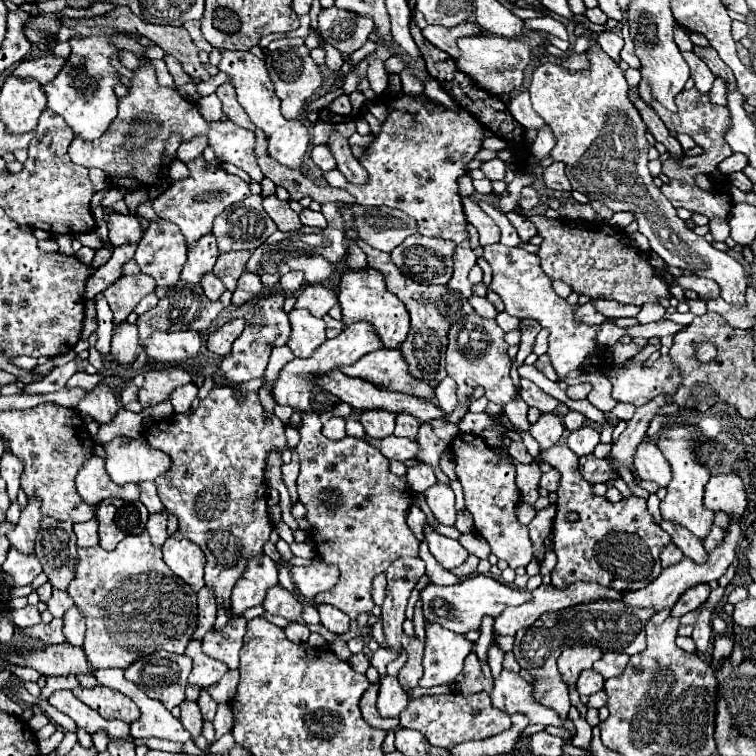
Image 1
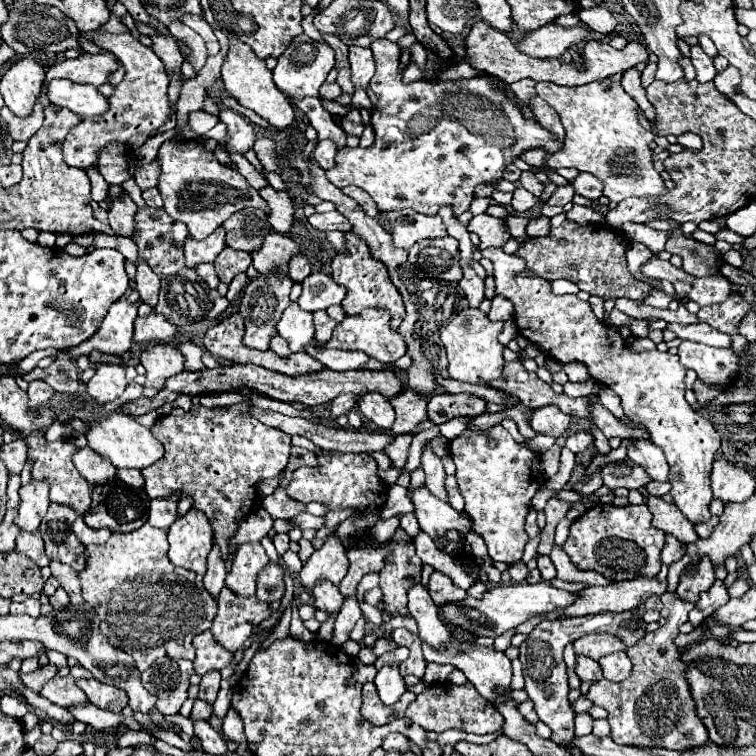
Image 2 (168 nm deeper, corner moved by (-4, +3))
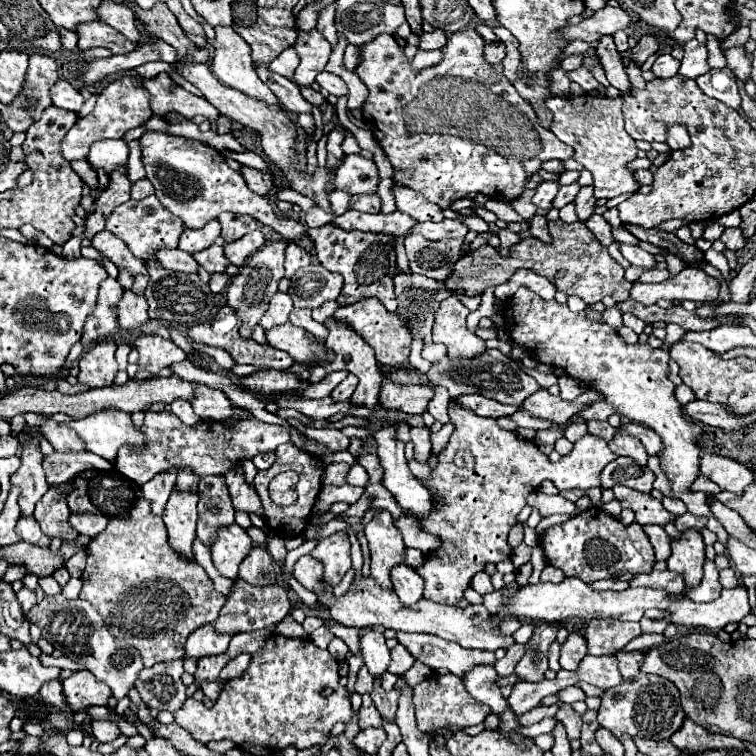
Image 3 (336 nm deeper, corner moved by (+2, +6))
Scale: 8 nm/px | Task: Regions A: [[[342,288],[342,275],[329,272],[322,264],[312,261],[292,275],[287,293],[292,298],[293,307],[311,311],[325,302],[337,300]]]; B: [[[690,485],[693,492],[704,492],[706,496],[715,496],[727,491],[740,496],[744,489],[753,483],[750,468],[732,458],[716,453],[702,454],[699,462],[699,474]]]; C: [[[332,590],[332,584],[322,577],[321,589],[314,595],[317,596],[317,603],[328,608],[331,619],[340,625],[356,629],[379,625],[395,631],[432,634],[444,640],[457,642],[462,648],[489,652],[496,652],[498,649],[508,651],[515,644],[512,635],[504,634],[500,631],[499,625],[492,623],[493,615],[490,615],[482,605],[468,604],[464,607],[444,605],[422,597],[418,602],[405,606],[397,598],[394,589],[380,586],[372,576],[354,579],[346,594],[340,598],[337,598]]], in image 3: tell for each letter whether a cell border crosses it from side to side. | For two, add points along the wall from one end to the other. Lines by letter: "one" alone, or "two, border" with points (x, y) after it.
A: one
B: two, border (699, 472), (706, 475), (722, 490)
C: one

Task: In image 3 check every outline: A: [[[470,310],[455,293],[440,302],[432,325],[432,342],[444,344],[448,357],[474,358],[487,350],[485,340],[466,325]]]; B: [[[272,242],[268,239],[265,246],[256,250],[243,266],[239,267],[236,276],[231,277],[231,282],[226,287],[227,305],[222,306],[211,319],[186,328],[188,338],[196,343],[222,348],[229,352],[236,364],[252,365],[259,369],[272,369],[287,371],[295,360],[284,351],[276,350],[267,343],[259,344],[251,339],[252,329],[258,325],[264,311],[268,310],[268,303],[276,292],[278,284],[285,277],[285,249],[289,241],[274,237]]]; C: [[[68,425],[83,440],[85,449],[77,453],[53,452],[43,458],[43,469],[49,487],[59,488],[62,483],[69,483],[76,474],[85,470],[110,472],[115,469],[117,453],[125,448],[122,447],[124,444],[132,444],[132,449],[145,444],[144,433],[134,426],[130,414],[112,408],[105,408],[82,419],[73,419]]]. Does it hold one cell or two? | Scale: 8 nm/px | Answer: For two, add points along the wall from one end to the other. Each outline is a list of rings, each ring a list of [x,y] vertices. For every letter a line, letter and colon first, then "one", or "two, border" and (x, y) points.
A: one
B: two, border (227, 305), (233, 309), (239, 319), (239, 334), (250, 339)
C: two, border (85, 450), (91, 451), (114, 463)

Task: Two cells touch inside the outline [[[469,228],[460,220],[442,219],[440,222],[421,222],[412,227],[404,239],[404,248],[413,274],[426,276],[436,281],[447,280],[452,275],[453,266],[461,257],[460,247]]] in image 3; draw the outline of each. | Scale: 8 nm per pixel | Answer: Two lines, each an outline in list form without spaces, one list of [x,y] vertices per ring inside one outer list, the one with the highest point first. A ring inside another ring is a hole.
[[[442,219],[440,222],[421,222],[412,227],[411,233],[421,234],[423,238],[431,241],[444,239],[463,239],[469,228],[460,220]]]
[[[409,233],[404,239],[404,248],[413,274],[426,276],[436,281],[447,280],[453,266],[461,257],[463,239],[431,241],[421,234]]]

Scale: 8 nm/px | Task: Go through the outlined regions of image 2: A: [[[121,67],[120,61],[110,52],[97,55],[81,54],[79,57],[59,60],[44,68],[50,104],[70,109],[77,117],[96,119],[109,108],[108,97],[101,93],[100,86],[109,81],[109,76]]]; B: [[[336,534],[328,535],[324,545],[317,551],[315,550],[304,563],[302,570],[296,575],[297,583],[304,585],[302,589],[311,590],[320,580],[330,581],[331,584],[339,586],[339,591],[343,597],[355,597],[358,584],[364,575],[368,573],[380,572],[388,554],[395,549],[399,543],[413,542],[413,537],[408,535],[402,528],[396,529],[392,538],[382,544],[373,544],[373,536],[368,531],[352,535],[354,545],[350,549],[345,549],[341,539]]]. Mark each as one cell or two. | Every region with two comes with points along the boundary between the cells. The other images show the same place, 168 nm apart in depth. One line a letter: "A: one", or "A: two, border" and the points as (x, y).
A: two, border (46, 81), (58, 77), (74, 82), (90, 83), (98, 87)
B: two, border (345, 549), (348, 566), (339, 585)

